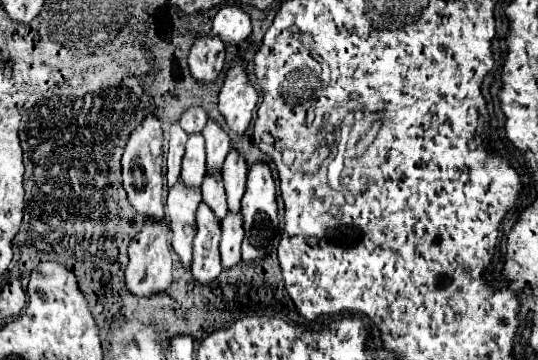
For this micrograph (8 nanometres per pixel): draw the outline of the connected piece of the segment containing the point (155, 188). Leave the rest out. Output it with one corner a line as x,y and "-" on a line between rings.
144,118
136,130
130,134
126,142
126,152
122,156
122,176
124,190
128,192
128,200
136,212
144,218
154,218
160,222
164,218
162,212
162,128
156,118

